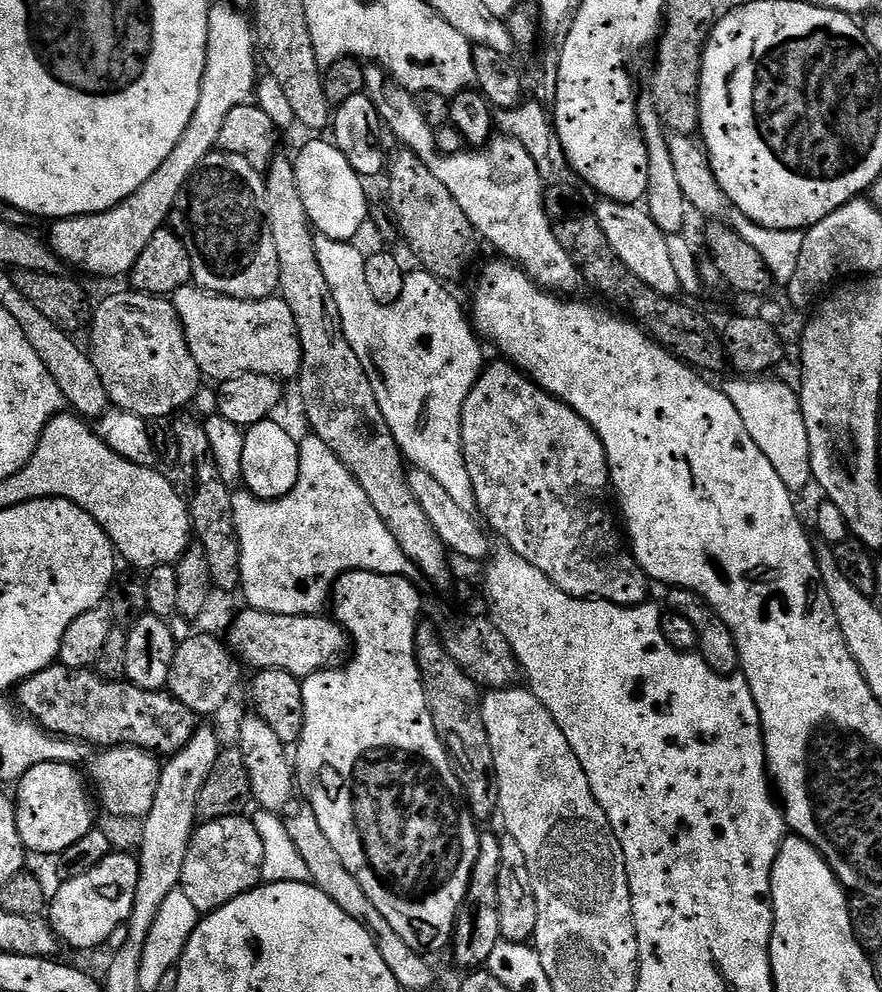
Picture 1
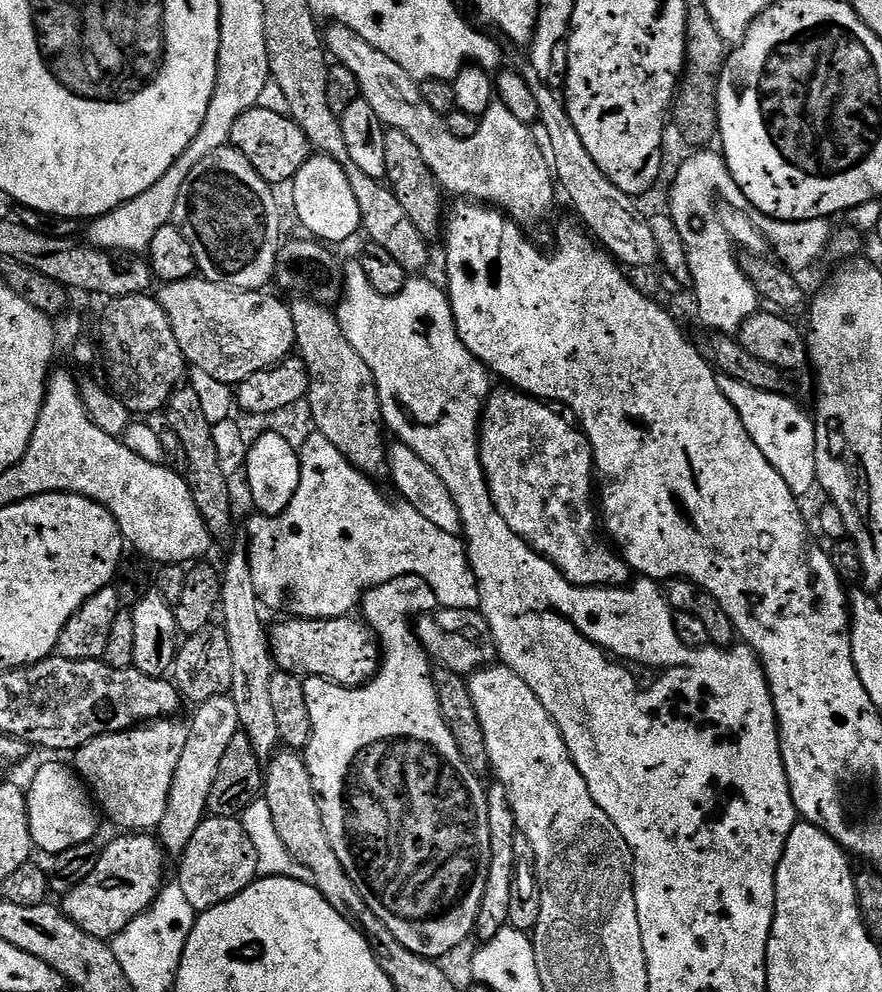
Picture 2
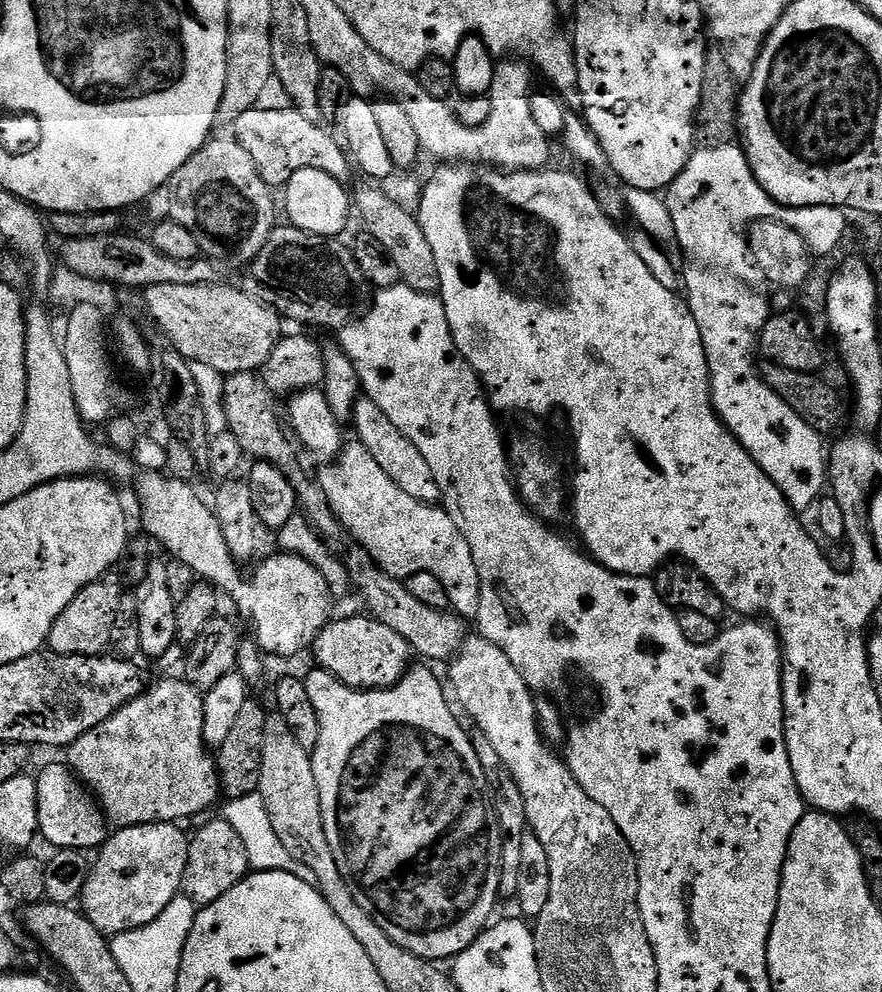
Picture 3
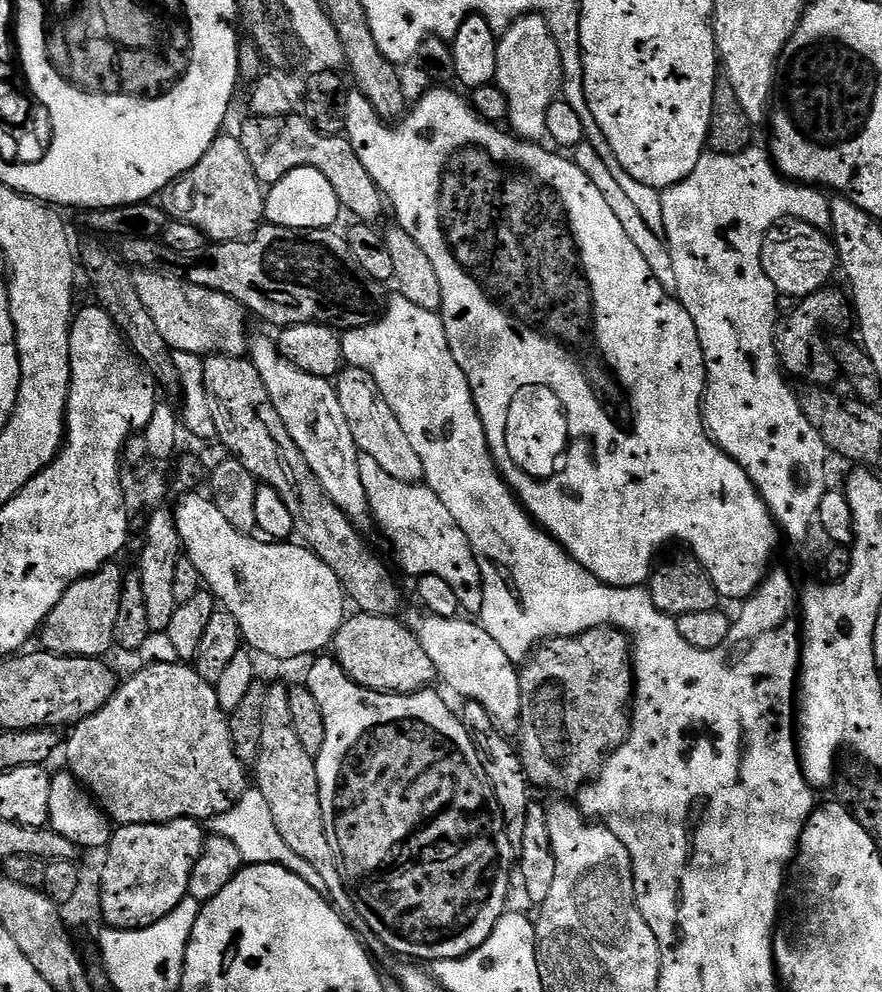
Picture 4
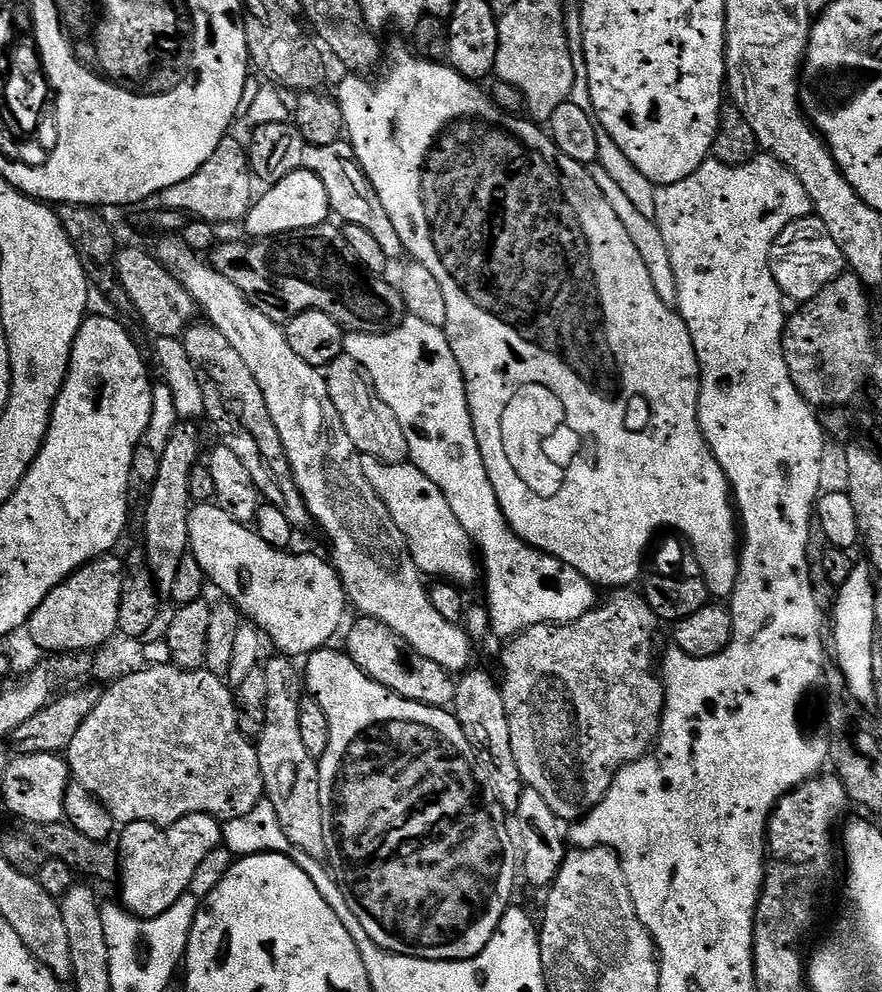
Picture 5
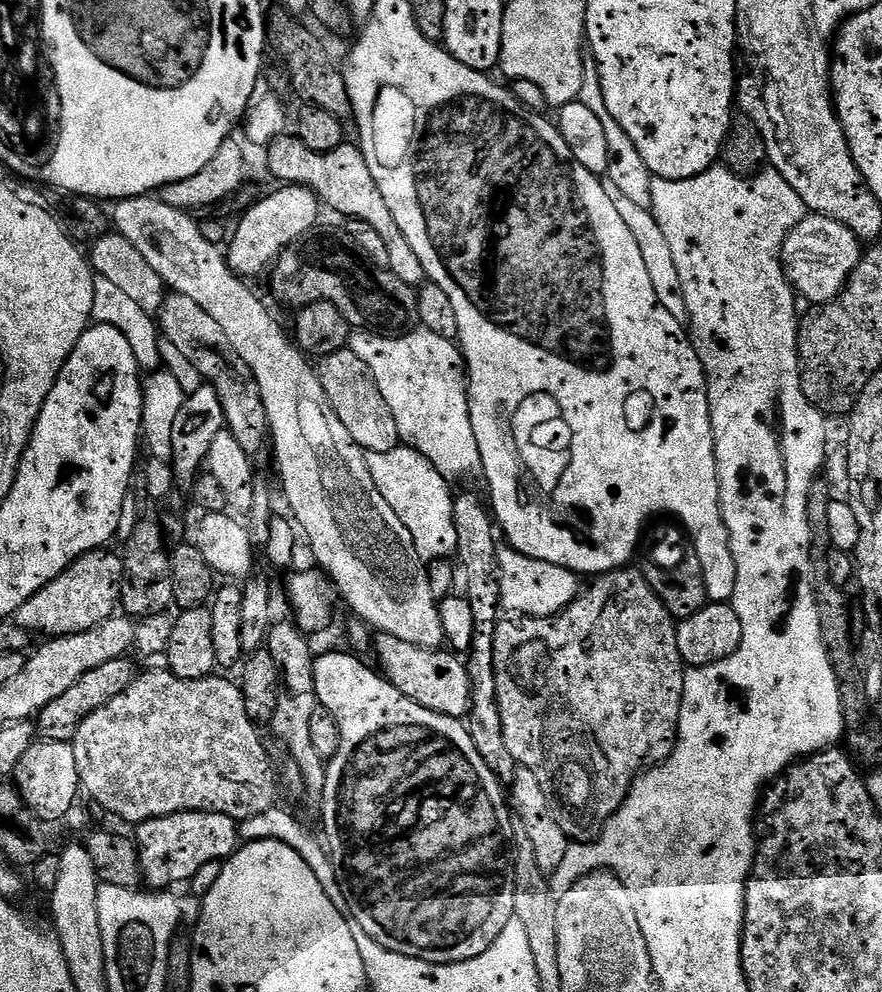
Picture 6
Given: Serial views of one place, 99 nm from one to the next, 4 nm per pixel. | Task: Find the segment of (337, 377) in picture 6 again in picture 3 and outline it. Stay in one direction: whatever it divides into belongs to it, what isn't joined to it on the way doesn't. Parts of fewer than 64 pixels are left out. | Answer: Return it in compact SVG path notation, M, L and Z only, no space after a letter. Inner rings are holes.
M361 398L356 401L350 424L356 427L355 439L358 443L370 450L374 462L382 466L382 471L405 494L410 494L410 498L418 498L418 502L423 504L436 506L441 503L438 482L434 482L434 474L426 458L418 454L418 446L414 446L414 442L410 442L410 438L406 438L406 434L402 434L402 430L398 430L398 426L394 426L394 422L390 422L390 418L386 418L386 414L382 414L382 410L372 400Z

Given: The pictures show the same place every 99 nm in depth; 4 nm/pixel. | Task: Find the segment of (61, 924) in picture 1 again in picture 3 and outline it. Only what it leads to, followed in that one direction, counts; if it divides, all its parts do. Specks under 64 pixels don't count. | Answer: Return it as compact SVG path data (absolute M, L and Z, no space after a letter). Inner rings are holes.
M176 822L170 824L139 824L138 826L130 826L129 828L117 827L115 831L109 835L108 839L104 841L98 852L100 857L94 860L94 863L91 865L88 881L84 887L84 893L80 895L78 901L85 918L87 918L98 931L103 932L104 935L109 938L120 936L123 932L133 932L135 928L141 928L150 922L154 922L154 918L158 918L158 914L162 914L162 910L166 910L166 906L170 906L170 902L174 902L174 898L181 895L183 875L186 874L190 836L188 832L186 834L180 828L183 827Z

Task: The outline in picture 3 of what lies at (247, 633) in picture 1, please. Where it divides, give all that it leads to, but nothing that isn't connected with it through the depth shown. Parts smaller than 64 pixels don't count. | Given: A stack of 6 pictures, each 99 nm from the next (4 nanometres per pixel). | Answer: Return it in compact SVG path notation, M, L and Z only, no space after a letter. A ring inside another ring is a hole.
M371 615L333 619L318 633L314 653L321 669L340 680L347 688L379 690L392 688L402 679L414 660L414 653L406 638L390 626L372 619Z

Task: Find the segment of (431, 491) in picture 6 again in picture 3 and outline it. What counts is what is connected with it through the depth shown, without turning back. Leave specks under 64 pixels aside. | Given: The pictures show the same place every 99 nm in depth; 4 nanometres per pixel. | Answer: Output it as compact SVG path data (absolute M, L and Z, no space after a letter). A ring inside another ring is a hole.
M358 442L345 443L335 461L321 468L318 479L341 529L352 532L353 541L369 552L381 572L397 578L419 572L434 574L446 586L449 605L457 616L479 617L482 590L478 566L474 566L474 554L466 538L443 507L410 498L374 462L370 450Z

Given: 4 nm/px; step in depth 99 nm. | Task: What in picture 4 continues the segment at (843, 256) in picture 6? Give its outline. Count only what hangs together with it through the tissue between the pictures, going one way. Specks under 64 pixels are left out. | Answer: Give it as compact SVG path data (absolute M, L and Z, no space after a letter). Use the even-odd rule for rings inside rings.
M793 220L773 225L764 236L760 257L766 276L774 284L777 293L783 297L796 296L798 300L825 287L838 266L833 241L821 229Z

